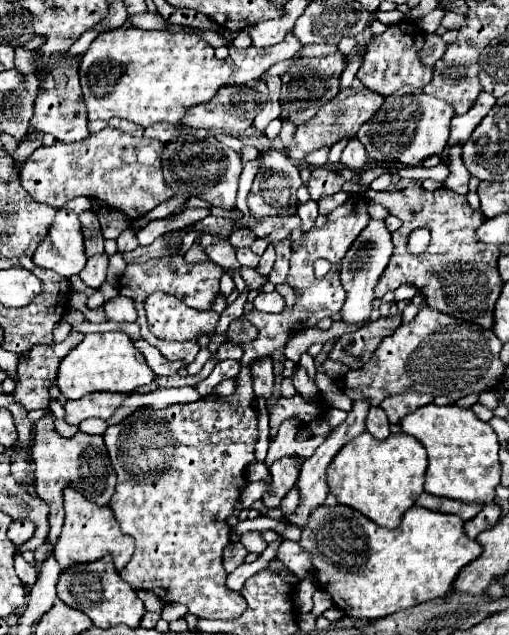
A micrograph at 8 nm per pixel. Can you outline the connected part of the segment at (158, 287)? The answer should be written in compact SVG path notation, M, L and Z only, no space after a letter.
M177 253L173 259L151 259L147 263L131 263L127 265L121 281L119 281L119 293L125 295L125 297L131 297L137 305L137 313L139 313L139 319L137 323L141 325L141 337L151 343L153 347L157 347L161 351L161 355L169 361L179 361L179 359L185 359L187 363L191 363L199 351L199 345L197 343L167 343L167 341L161 341L159 337L155 337L151 331L149 331L149 323L147 323L147 317L145 317L145 299L147 295L155 293L155 291L163 291L163 293L169 293L169 295L175 295L178 299L182 300L189 307L195 307L195 309L211 309L211 303L215 299L215 295L219 293L219 277L223 275L221 267L217 267L215 263L185 263L183 261L183 255Z

